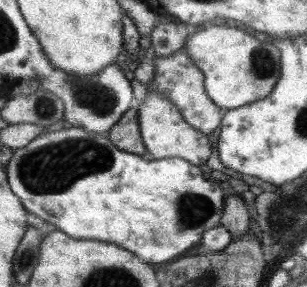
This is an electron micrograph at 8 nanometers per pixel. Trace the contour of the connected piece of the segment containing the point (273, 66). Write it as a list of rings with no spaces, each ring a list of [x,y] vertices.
[[[203,24],[201,30],[191,29],[186,45],[187,55],[201,70],[204,88],[211,101],[223,110],[267,97],[280,76],[280,51],[271,40],[257,40],[251,30],[243,31],[226,25]]]

